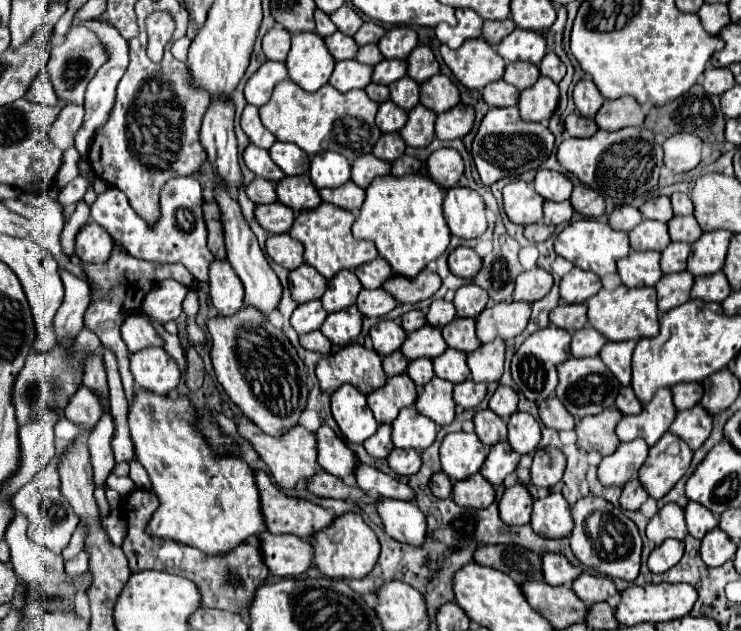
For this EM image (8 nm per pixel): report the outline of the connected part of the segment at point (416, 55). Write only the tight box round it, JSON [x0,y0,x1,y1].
[406,46,440,84]

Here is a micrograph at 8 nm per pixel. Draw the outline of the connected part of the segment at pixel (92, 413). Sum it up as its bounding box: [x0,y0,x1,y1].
[64,384,104,424]

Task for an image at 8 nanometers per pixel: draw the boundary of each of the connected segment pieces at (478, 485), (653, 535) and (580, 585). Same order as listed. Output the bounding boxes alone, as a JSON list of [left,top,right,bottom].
[[452,472,494,508],[646,504,686,546],[572,574,618,604]]

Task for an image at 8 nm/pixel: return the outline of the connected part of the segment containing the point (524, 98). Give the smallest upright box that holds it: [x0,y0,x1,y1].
[520,76,558,122]

